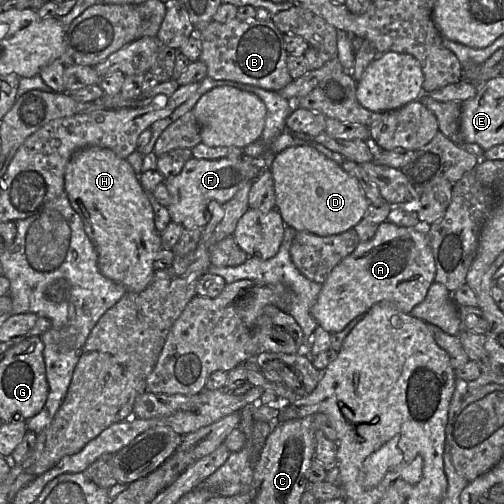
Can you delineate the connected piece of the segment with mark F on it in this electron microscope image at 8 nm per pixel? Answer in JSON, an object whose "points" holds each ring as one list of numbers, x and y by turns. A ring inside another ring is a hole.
{"points":[[264,154,261,157,243,155,240,158,217,160,191,157,179,174,165,179,170,194,167,208,171,221,180,224,184,229,203,228,211,220,211,213,208,209,211,201,226,203,247,181,254,181,264,170]]}

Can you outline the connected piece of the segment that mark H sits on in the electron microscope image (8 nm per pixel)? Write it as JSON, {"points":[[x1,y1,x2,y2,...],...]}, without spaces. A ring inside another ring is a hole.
{"points":[[93,146,78,150,66,166,64,187,73,209,83,221,86,234,95,246,102,275,122,284,127,291,143,291,153,278,153,261,162,248,162,239,155,227,153,208,130,163,107,148]]}

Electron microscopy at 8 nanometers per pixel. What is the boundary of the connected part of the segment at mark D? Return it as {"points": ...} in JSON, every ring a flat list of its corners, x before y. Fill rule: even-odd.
{"points":[[310,145,282,150,272,159,270,171,274,179,275,208,285,226,296,231,318,236,341,234,355,227,371,205,356,177]]}

